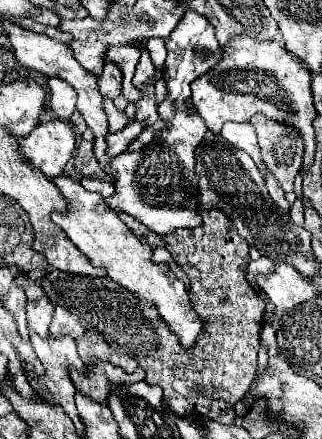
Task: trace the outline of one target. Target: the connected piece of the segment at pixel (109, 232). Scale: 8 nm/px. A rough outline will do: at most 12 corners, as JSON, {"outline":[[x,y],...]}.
{"outline":[[52,179],[52,221],[128,291],[154,301],[188,349],[202,321],[174,273],[152,261],[100,193]]}

